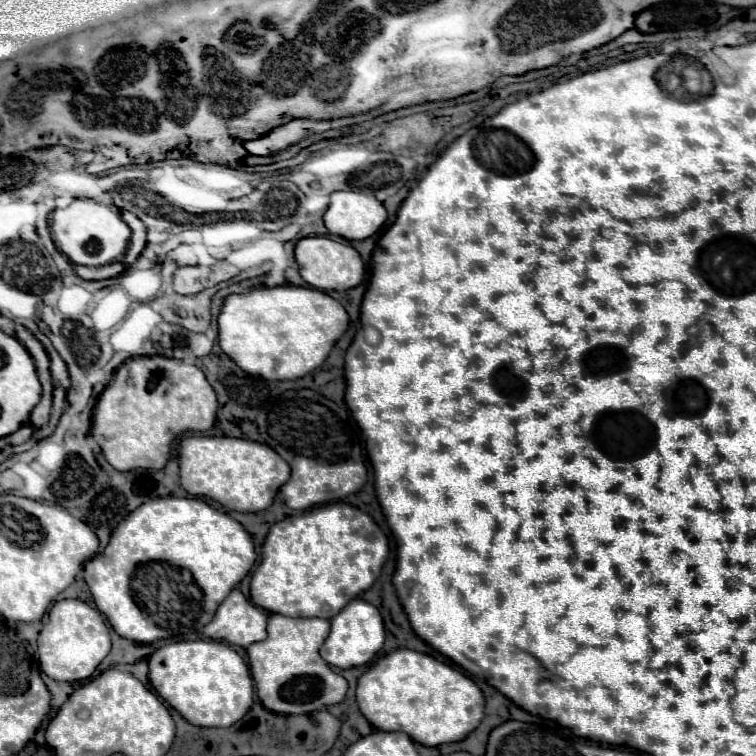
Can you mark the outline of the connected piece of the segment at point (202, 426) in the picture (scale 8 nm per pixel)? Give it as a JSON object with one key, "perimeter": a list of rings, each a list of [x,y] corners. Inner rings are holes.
{"perimeter":[[[138,356],[126,360],[118,370],[116,378],[100,394],[94,408],[92,436],[104,452],[104,458],[120,472],[144,468],[144,470],[162,470],[170,456],[172,440],[184,432],[206,432],[214,426],[216,418],[216,392],[202,374],[200,368],[184,364],[182,360],[162,358],[162,356]]]}

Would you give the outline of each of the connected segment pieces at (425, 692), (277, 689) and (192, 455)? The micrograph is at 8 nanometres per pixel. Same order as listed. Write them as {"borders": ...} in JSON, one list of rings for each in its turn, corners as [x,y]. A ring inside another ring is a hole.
{"borders":[[[[394,650],[376,660],[358,680],[356,700],[366,720],[384,732],[406,732],[414,742],[440,746],[466,738],[484,716],[484,694],[466,674],[416,652]]],[[[270,614],[268,638],[248,646],[248,663],[262,704],[278,714],[312,714],[344,700],[348,682],[336,674],[318,654],[330,632],[324,618],[288,618]]],[[[190,436],[180,444],[180,484],[192,496],[220,502],[228,510],[260,512],[272,504],[278,488],[288,480],[290,468],[270,446],[228,436]]]]}

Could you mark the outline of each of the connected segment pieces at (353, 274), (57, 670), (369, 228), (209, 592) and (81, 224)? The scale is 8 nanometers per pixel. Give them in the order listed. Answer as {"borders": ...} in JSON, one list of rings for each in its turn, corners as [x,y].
{"borders":[[[[312,236],[312,238],[302,238],[296,244],[296,262],[300,266],[300,276],[314,288],[318,290],[348,290],[356,288],[362,278],[364,278],[364,262],[360,254],[348,246],[340,244],[336,240],[330,240],[326,236]]],[[[60,600],[48,612],[48,622],[38,636],[38,658],[40,668],[52,680],[78,682],[94,674],[98,664],[110,652],[110,632],[104,616],[82,600]]],[[[332,192],[324,224],[330,234],[346,240],[374,236],[386,222],[386,208],[366,192]]],[[[164,496],[164,498],[156,498],[156,500],[148,500],[142,506],[138,506],[126,520],[122,520],[118,524],[118,528],[112,532],[112,538],[106,546],[106,550],[98,556],[94,556],[86,566],[84,566],[84,580],[92,592],[94,604],[96,608],[108,618],[108,622],[112,624],[114,632],[122,638],[134,640],[138,644],[150,644],[156,640],[168,640],[168,638],[180,638],[182,640],[200,640],[202,638],[202,628],[212,620],[216,608],[220,606],[220,602],[228,596],[228,592],[232,592],[240,580],[250,572],[250,568],[256,562],[256,550],[254,550],[254,542],[250,538],[250,534],[244,530],[244,526],[240,522],[236,522],[234,518],[230,518],[226,512],[212,508],[208,502],[204,502],[202,498],[178,498],[178,496]]],[[[86,198],[74,200],[66,208],[56,208],[52,212],[50,234],[56,248],[66,254],[70,262],[84,266],[104,266],[116,262],[126,252],[130,240],[130,228],[124,224],[118,210]]]]}

